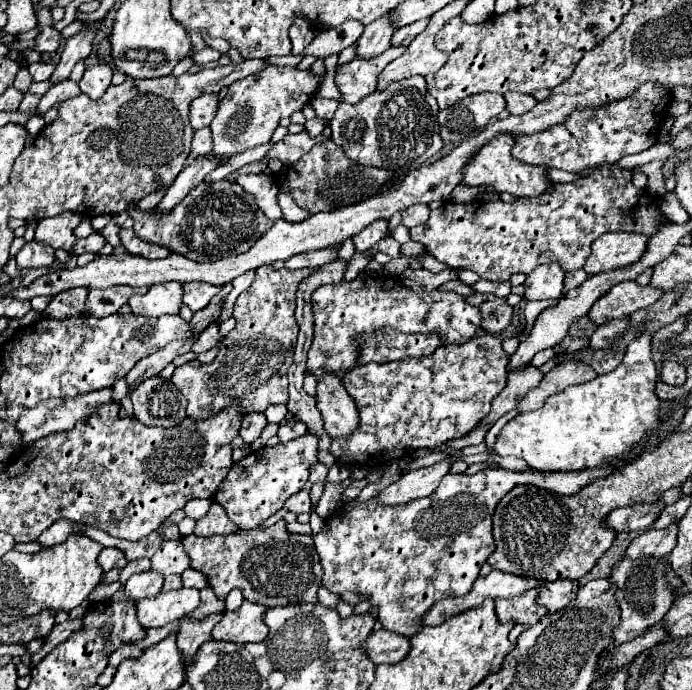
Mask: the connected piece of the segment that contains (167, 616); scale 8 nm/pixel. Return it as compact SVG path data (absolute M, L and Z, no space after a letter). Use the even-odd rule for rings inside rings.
M180 588L172 592L160 592L156 598L146 598L136 602L138 620L142 626L166 626L192 610L200 604L200 594L196 588Z

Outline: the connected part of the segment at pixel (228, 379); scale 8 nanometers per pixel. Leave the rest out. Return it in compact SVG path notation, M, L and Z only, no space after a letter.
M264 266L256 270L252 286L236 300L233 317L236 328L222 338L222 346L214 362L186 362L172 374L172 384L186 396L186 414L192 420L206 420L216 412L236 404L244 414L264 412L270 404L288 402L286 372L292 366L298 324L294 318L296 290L304 276L312 270L288 270Z

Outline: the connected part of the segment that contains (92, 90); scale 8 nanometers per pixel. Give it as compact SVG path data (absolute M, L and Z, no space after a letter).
M96 64L92 68L88 68L80 80L80 90L86 92L92 100L98 100L110 86L112 82L112 68L104 66L104 64Z

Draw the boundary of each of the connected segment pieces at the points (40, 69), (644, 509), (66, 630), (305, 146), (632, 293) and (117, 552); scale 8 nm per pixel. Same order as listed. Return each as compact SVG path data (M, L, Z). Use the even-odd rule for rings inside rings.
M40 62L40 64L30 64L28 66L28 72L32 76L34 82L44 82L50 78L50 74L54 72L54 64L46 64L46 62Z
M634 504L612 510L604 518L604 526L614 532L630 532L630 530L646 530L660 514L662 504Z
M84 616L74 618L74 620L66 620L66 622L62 622L62 624L56 624L56 626L52 628L52 632L48 634L44 648L42 648L40 652L32 654L32 666L36 666L52 648L56 648L56 646L62 644L64 640L68 640L68 636L72 636L72 632L78 632L82 622L84 622Z
M300 132L300 134L286 134L280 142L274 144L274 148L268 152L268 158L278 158L286 168L294 166L304 154L310 152L310 148L316 142L322 142L324 136L318 138L310 138L308 132Z
M626 280L616 284L606 296L602 296L592 306L588 316L600 326L612 318L626 318L640 308L652 306L662 294L664 292L660 292L660 288L652 288L650 284L642 286L636 280Z
M104 548L98 556L98 564L102 566L104 572L108 572L112 568L124 568L128 564L128 560L120 548Z

